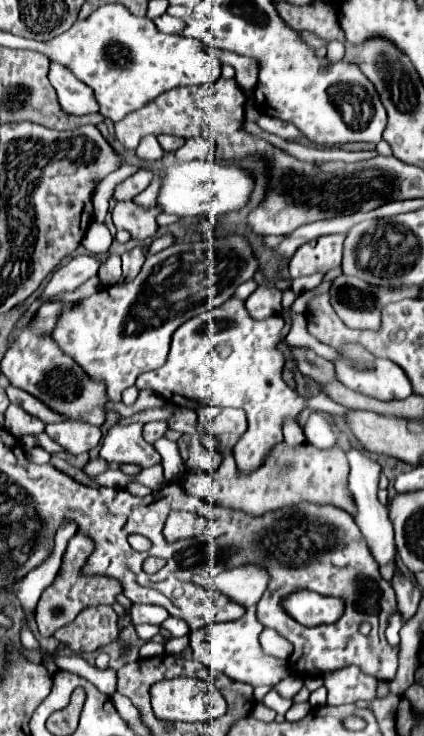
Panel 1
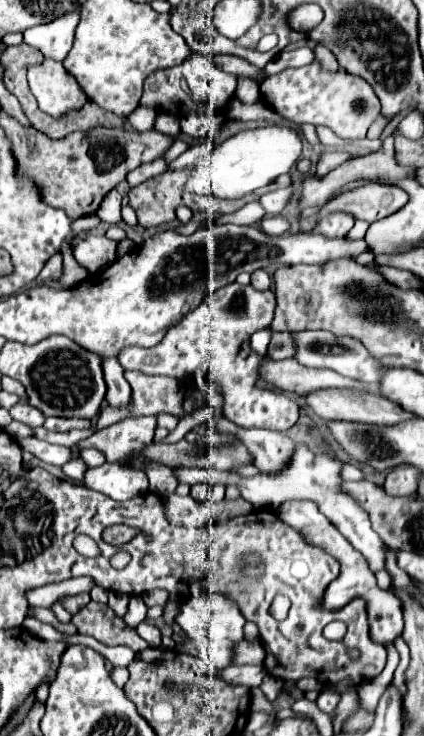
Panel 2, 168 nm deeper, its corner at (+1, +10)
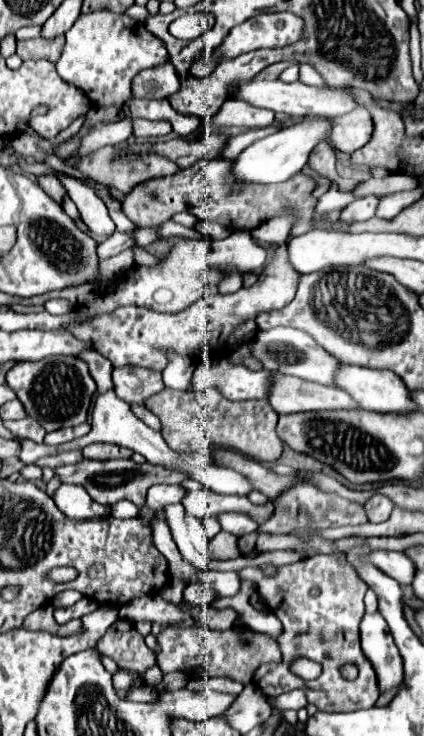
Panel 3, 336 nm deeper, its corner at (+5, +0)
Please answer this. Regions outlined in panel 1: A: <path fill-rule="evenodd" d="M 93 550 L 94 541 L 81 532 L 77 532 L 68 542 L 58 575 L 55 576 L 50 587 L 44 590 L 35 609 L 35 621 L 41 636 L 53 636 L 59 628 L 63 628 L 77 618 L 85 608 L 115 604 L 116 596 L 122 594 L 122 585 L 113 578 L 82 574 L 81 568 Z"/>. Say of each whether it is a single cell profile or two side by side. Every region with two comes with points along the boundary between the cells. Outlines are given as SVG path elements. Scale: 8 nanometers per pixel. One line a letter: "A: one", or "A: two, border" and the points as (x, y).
A: one

